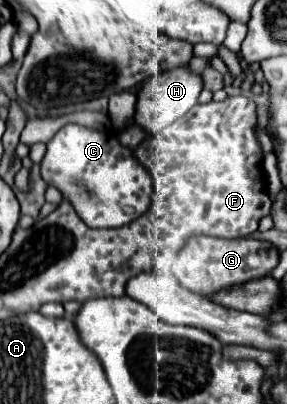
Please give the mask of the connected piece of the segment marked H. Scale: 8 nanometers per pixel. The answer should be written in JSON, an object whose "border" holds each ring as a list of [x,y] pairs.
{"border":[[[179,65],[179,67],[171,69],[171,71],[163,71],[163,73],[151,77],[143,85],[143,89],[139,91],[135,121],[141,127],[145,127],[149,133],[159,133],[169,123],[173,123],[181,115],[185,115],[197,103],[197,97],[201,93],[201,89],[203,89],[203,77],[193,73],[189,65]]]}

